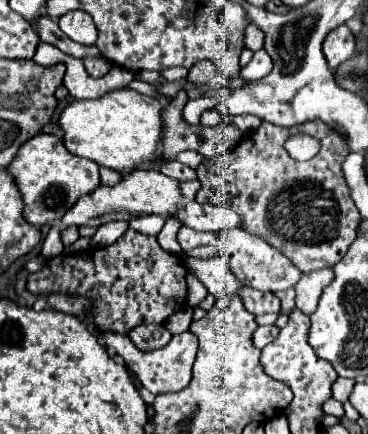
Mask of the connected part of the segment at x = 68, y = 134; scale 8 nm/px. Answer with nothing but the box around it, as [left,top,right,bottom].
[59,90,163,170]

